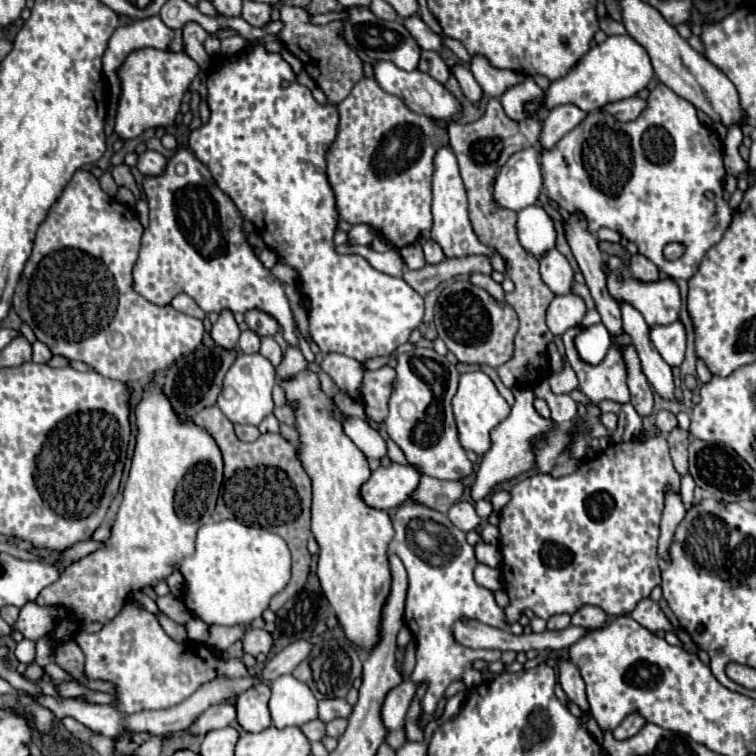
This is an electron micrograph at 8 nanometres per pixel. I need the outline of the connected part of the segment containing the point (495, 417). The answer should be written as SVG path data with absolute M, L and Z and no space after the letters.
M474 370L474 372L464 372L460 376L460 386L458 386L458 392L452 400L452 406L454 406L454 416L456 416L456 424L458 424L458 438L460 438L462 448L472 450L478 456L484 456L492 446L490 430L494 426L498 426L510 414L508 402L500 396L494 382L484 372Z

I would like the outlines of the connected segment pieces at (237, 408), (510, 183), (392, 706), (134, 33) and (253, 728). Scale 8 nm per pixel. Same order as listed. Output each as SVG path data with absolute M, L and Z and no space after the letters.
M240 354L224 378L224 386L222 392L218 394L216 404L232 424L258 426L262 418L272 414L274 410L272 402L274 384L276 384L276 374L268 358L264 358L262 354Z
M524 148L508 158L500 168L494 198L502 208L514 212L536 204L542 192L542 166L538 148Z
M404 680L400 686L396 686L388 692L388 696L382 704L380 718L382 718L382 724L388 730L388 736L390 736L388 742L394 750L398 750L406 742L406 738L404 738L404 718L406 718L410 700L414 698L414 692L416 692L416 684L410 682L410 680Z
M150 16L150 18L144 18L144 20L134 20L134 22L130 22L130 24L122 24L122 26L112 34L112 38L110 38L110 42L108 42L108 48L106 48L106 54L104 54L104 60L102 60L102 62L104 62L104 76L108 78L109 96L111 96L104 126L104 132L106 134L112 134L114 131L116 116L115 104L118 104L118 98L120 98L120 92L122 92L122 82L118 80L118 68L124 64L126 56L130 56L130 52L136 52L136 50L142 50L142 48L168 50L172 38L174 38L174 30L168 28L158 16Z
M262 682L254 684L244 694L238 696L236 702L238 722L246 732L262 732L272 724L268 700L270 700L270 688Z

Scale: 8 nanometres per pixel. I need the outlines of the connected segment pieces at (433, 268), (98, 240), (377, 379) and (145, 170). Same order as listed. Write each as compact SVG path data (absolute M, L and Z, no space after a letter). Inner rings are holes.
M462 256L462 258L454 258L454 260L444 260L440 264L426 264L420 270L406 270L404 280L420 296L426 296L440 282L446 282L460 274L474 274L474 272L490 274L492 272L490 260L486 256Z
M88 170L74 172L72 180L62 190L60 198L48 210L46 220L38 226L32 254L26 262L22 278L16 286L12 306L22 322L26 322L36 338L44 342L54 356L66 356L90 364L102 376L134 382L144 380L156 370L170 366L176 358L188 356L202 342L202 320L186 316L172 306L156 306L138 296L132 288L132 266L138 258L142 224L136 212L120 202L114 202L98 184L98 178ZM112 280L118 290L118 304L112 308Z
M382 366L380 370L366 370L364 372L364 386L362 386L362 402L366 414L382 424L388 414L388 398L392 392L394 382L394 368Z
M146 150L144 154L138 156L138 170L144 176L156 176L164 170L164 166L166 166L166 158L154 150Z

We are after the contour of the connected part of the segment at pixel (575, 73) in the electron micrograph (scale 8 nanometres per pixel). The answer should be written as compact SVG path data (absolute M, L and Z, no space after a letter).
M608 36L602 44L596 44L596 46L570 70L568 76L564 76L564 78L560 78L560 80L554 80L554 82L550 84L550 88L544 92L544 102L538 106L538 110L542 110L542 108L554 108L554 106L560 106L560 104L576 104L576 106L582 108L584 112L592 112L592 110L598 110L598 108L610 104L610 102L618 102L618 100L636 96L642 88L648 86L648 82L652 80L652 76L654 76L654 70L652 70L648 52L646 52L636 40L632 40L630 36Z

